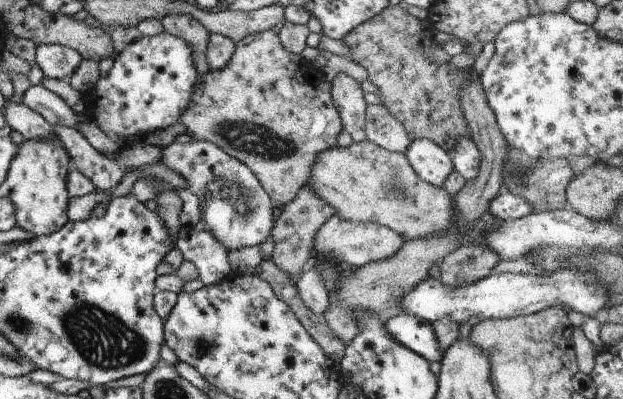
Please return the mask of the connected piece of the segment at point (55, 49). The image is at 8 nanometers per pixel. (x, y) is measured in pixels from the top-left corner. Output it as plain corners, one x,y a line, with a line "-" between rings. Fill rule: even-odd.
50,44
35,47
34,63
38,65
44,77
62,79
78,69
83,60
79,53
63,45

